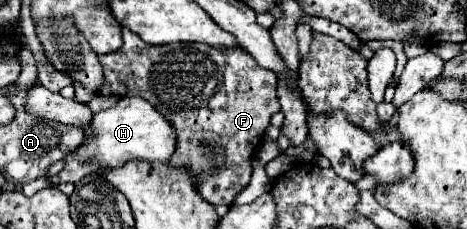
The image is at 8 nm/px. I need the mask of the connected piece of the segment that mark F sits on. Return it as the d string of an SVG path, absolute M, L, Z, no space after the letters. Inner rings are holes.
M123 29L123 47L115 53L99 57L99 61L105 71L105 83L99 93L119 97L135 95L153 103L153 107L171 121L177 133L177 149L171 155L169 165L187 169L195 179L199 195L211 205L231 205L235 195L251 179L253 155L265 135L265 129L269 127L271 115L281 109L275 93L277 75L257 65L257 61L243 49L211 49L209 45L183 43L147 45L131 29ZM213 155L221 155L223 163L217 165Z

